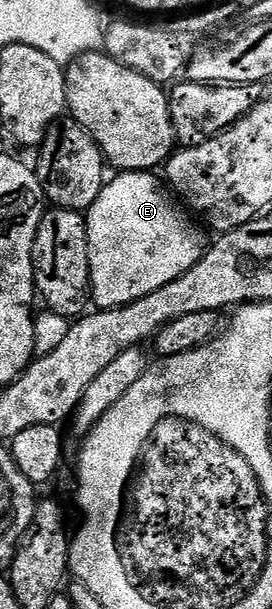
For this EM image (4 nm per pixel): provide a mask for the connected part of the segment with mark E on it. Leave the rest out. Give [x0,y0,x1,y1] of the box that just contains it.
[85,171,207,309]

